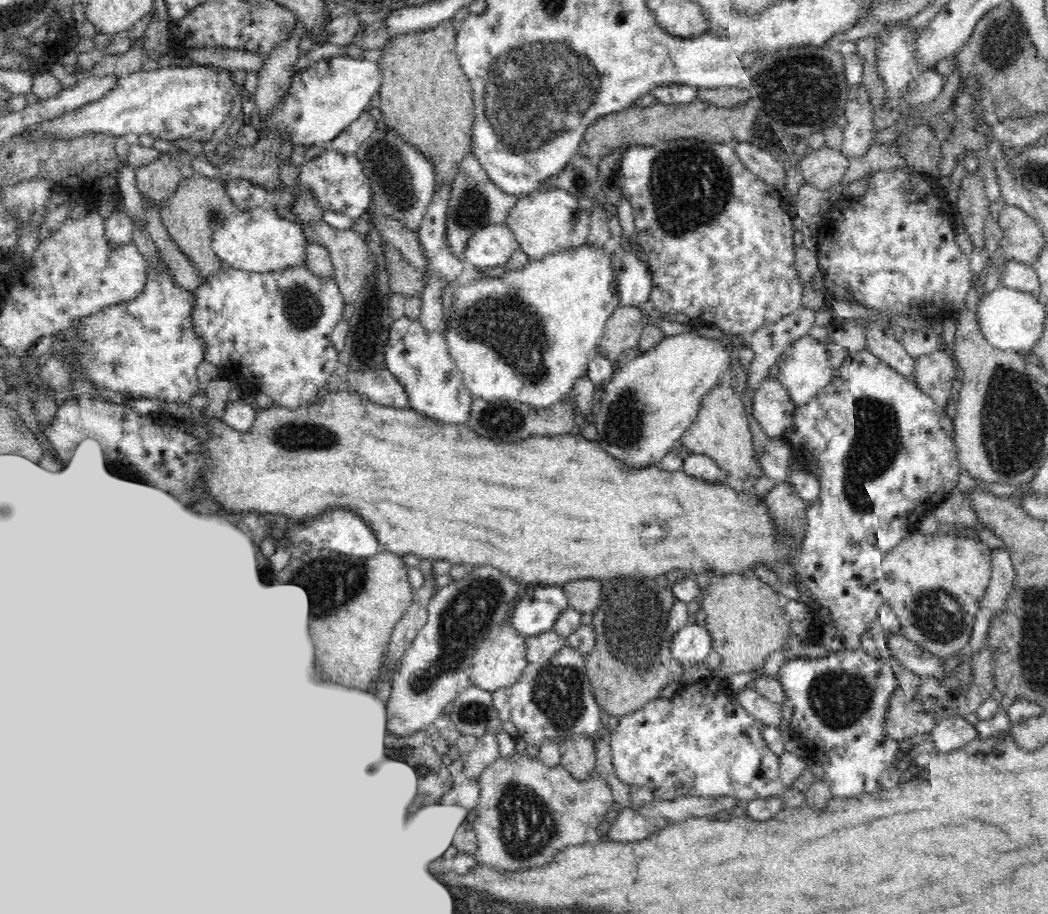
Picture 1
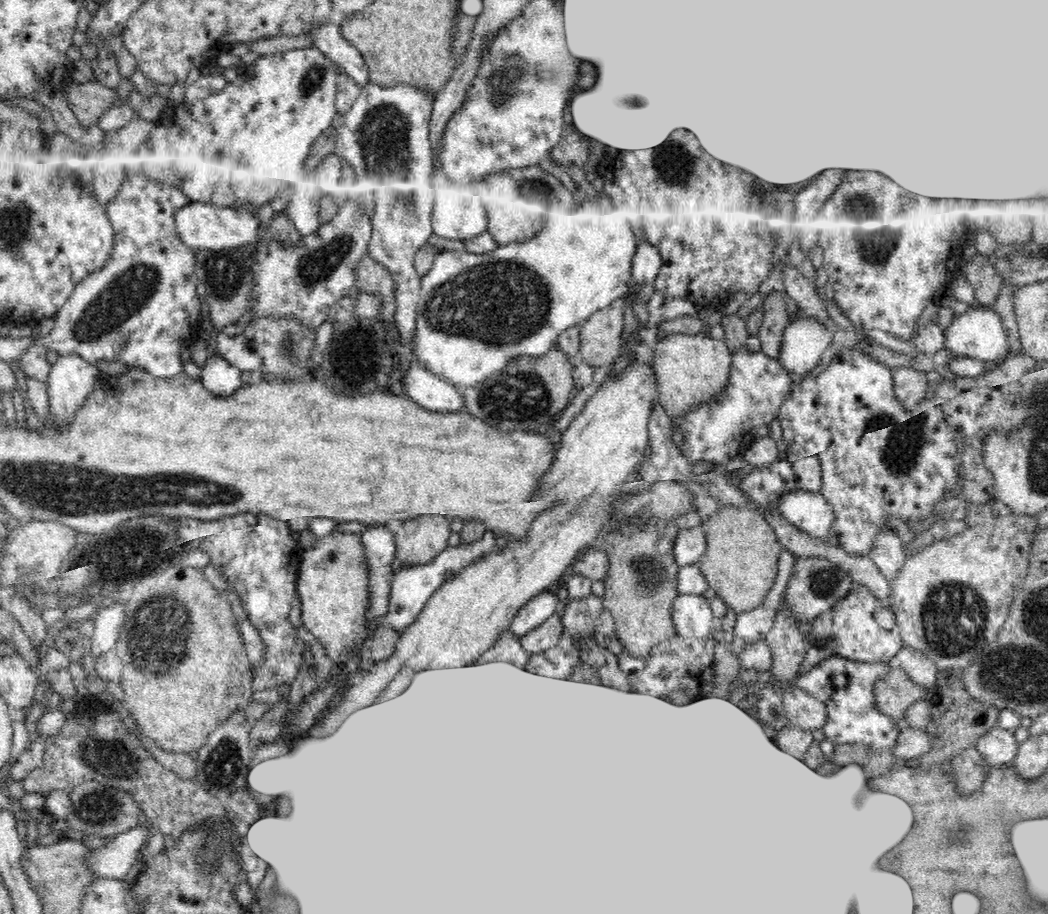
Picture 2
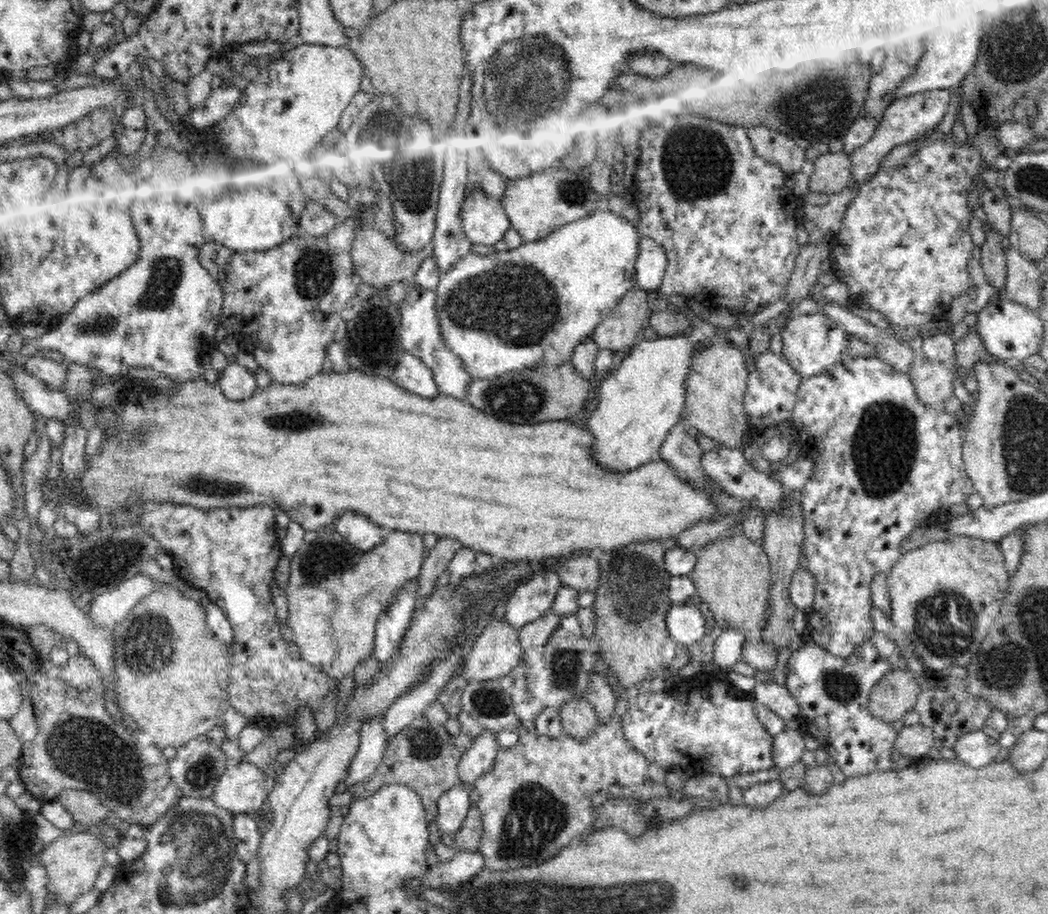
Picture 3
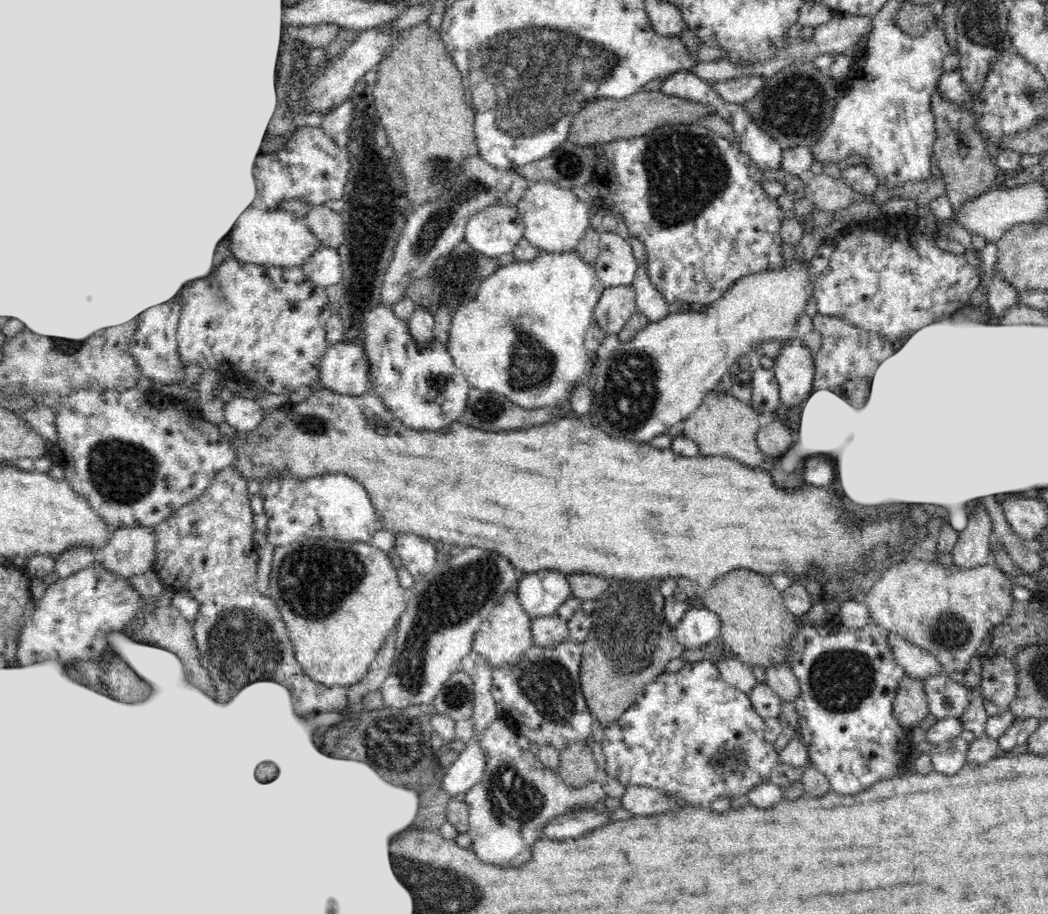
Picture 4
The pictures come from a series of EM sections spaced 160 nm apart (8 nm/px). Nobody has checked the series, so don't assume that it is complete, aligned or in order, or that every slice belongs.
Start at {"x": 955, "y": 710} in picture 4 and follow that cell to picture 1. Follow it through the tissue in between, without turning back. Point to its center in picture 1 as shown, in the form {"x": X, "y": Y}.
{"x": 906, "y": 652}

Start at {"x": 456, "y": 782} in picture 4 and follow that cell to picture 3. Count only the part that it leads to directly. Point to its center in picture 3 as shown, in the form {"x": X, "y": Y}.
{"x": 453, "y": 806}

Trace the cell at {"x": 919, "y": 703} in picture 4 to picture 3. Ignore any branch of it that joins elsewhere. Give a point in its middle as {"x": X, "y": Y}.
{"x": 894, "y": 697}

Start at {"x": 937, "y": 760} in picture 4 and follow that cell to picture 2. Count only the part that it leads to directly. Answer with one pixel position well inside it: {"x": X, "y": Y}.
{"x": 999, "y": 746}

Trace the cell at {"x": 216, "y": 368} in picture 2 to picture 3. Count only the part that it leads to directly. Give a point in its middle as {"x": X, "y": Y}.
{"x": 238, "y": 383}

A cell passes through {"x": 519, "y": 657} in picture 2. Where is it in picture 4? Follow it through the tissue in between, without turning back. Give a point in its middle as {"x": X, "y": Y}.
{"x": 506, "y": 635}

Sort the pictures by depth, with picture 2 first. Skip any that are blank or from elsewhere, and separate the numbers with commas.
2, 3, 1, 4

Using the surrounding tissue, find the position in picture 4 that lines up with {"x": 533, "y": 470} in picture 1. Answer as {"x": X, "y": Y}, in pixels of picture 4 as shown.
{"x": 529, "y": 455}

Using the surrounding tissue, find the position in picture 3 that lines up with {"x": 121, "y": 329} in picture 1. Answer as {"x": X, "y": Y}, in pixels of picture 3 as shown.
{"x": 124, "y": 312}

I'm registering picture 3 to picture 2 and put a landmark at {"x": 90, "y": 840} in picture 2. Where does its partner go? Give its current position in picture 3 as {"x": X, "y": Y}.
{"x": 76, "y": 841}

